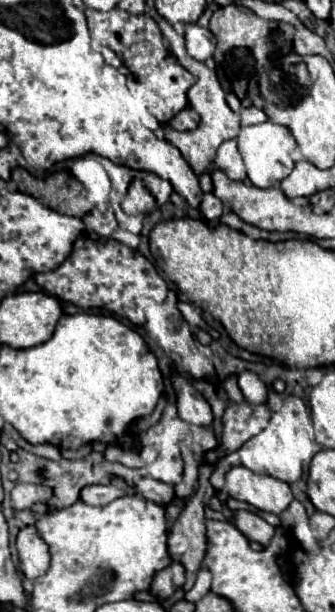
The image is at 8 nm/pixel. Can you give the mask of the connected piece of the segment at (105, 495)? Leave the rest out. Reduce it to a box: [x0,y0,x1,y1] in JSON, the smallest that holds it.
[81,484,125,506]

